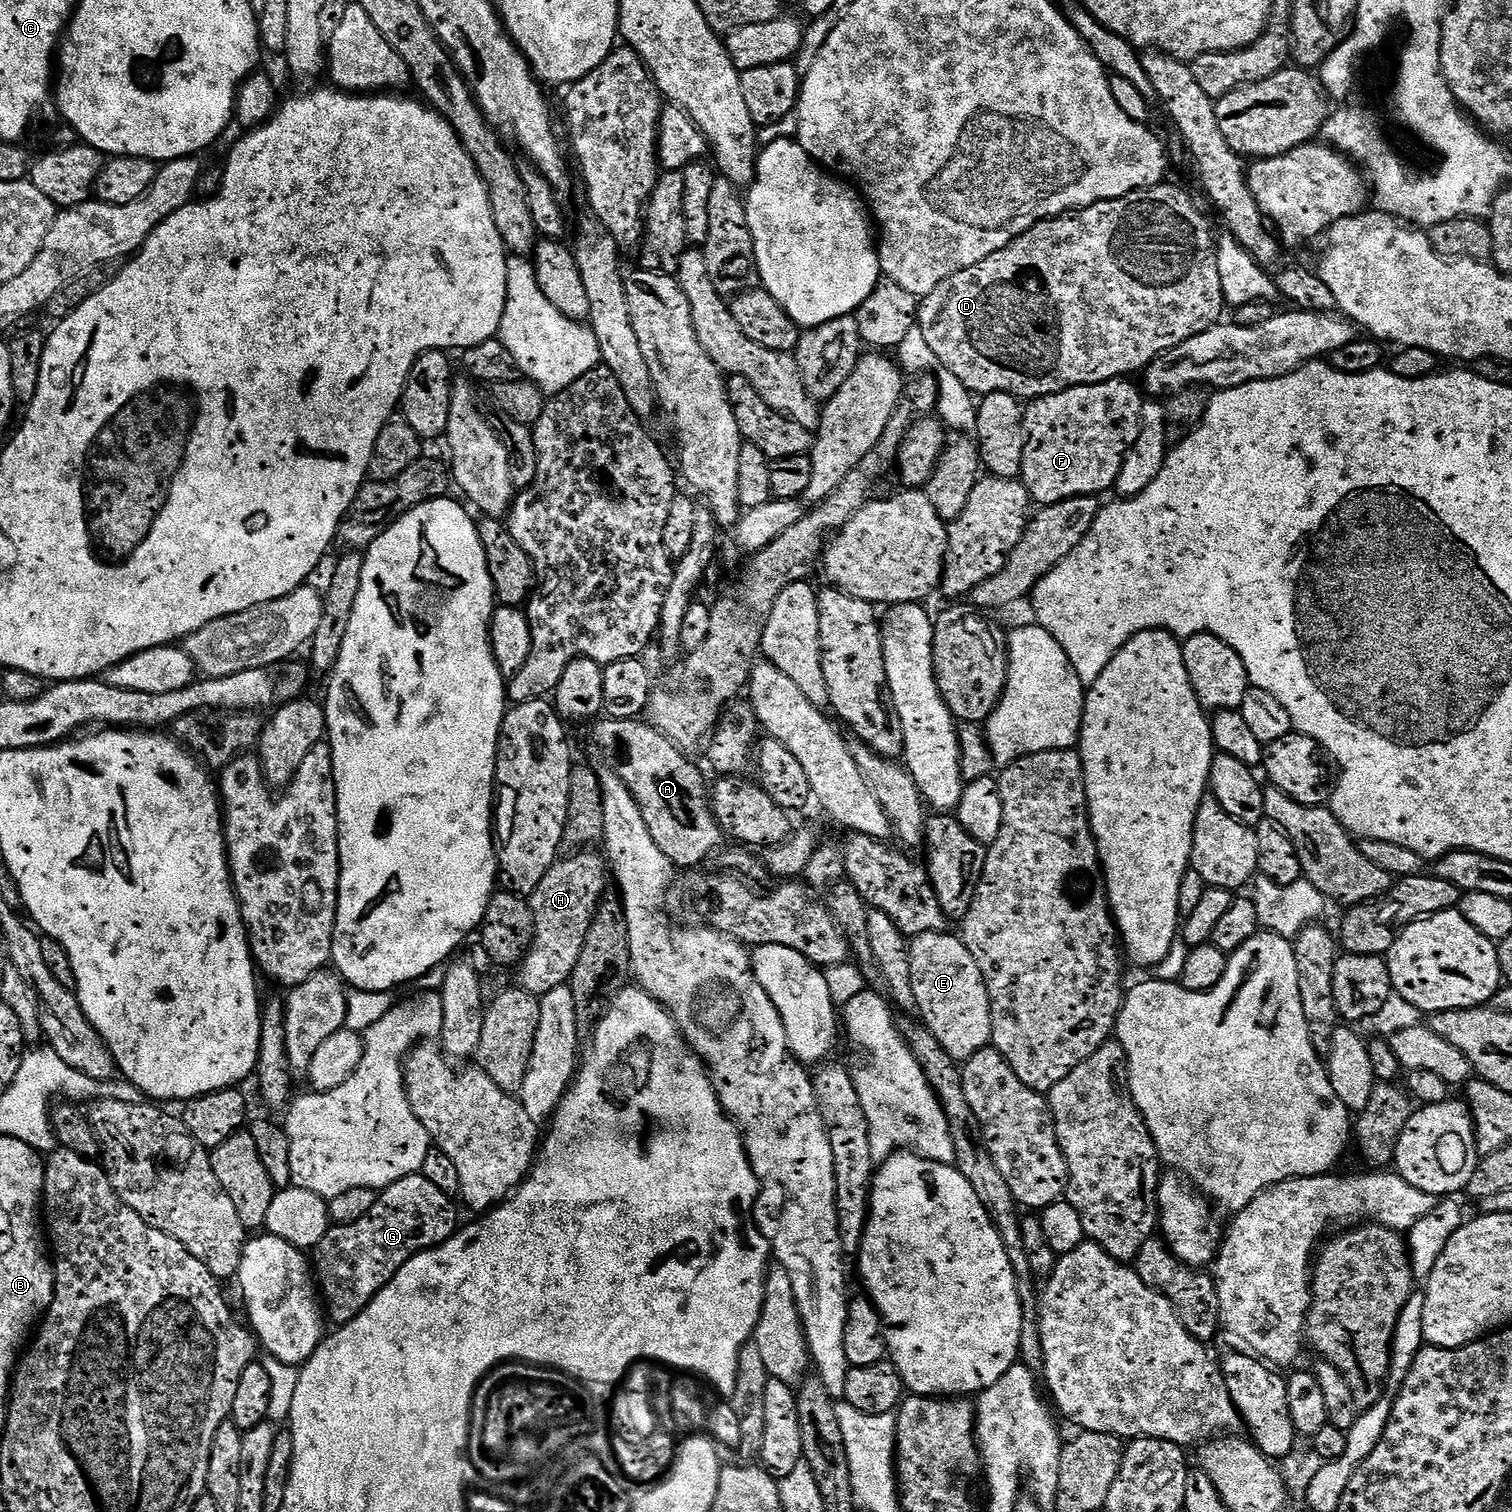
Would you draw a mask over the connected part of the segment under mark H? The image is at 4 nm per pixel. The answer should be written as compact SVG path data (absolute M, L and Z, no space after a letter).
M580 850L568 855L572 856L557 859L552 868L546 870L546 878L538 882L538 890L530 897L536 935L532 937L532 947L518 965L518 984L537 998L571 981L596 907L605 899L604 887L610 884L609 869L599 851Z

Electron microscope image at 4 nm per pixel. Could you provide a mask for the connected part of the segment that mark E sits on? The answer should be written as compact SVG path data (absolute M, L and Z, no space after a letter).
M951 931L927 932L926 934L918 934L911 937L908 949L910 950L910 982L914 986L914 998L916 999L916 1012L921 1016L923 1027L930 1030L930 1034L934 1034L934 1038L938 1038L938 1042L942 1042L942 1048L950 1054L950 1058L957 1062L963 1062L974 1058L974 1054L978 1054L978 1050L989 1047L992 1043L992 1007L990 1006L990 998L986 990L986 982L982 978L982 970L978 970L978 962L974 962L974 954L970 954L970 950L964 944L963 939L959 935L951 936Z

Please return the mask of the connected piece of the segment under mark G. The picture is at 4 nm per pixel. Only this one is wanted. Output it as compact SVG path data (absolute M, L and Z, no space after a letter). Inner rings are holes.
M422 1174L407 1176L390 1187L383 1189L382 1195L370 1214L362 1218L362 1222L342 1224L329 1227L326 1238L314 1249L314 1276L318 1281L319 1291L322 1293L322 1304L326 1309L326 1316L333 1325L349 1324L366 1306L380 1293L385 1286L420 1252L430 1248L437 1248L445 1244L458 1230L456 1224L456 1208L453 1197L442 1194L434 1182L430 1182Z

